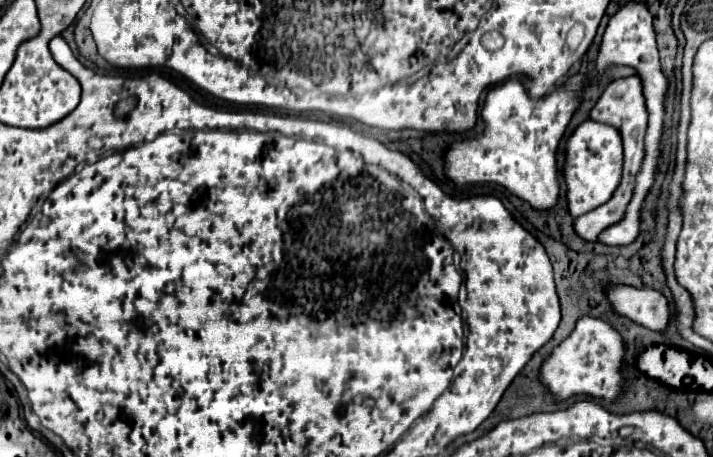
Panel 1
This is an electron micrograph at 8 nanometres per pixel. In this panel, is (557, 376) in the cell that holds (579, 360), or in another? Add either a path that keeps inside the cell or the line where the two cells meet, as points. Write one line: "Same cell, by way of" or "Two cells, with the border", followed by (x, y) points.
Same cell, by way of (563, 377)

